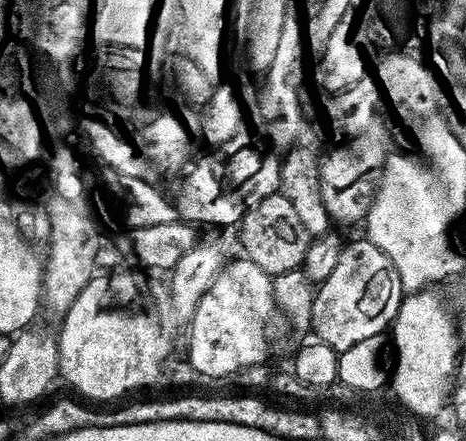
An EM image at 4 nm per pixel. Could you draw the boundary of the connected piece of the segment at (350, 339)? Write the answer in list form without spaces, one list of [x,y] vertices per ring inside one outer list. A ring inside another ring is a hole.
[[[361,236],[358,242],[346,241],[341,247],[339,264],[335,264],[331,276],[316,287],[313,296],[313,325],[316,341],[326,342],[338,352],[367,340],[367,336],[385,334],[397,317],[403,291],[395,264],[368,237]]]

